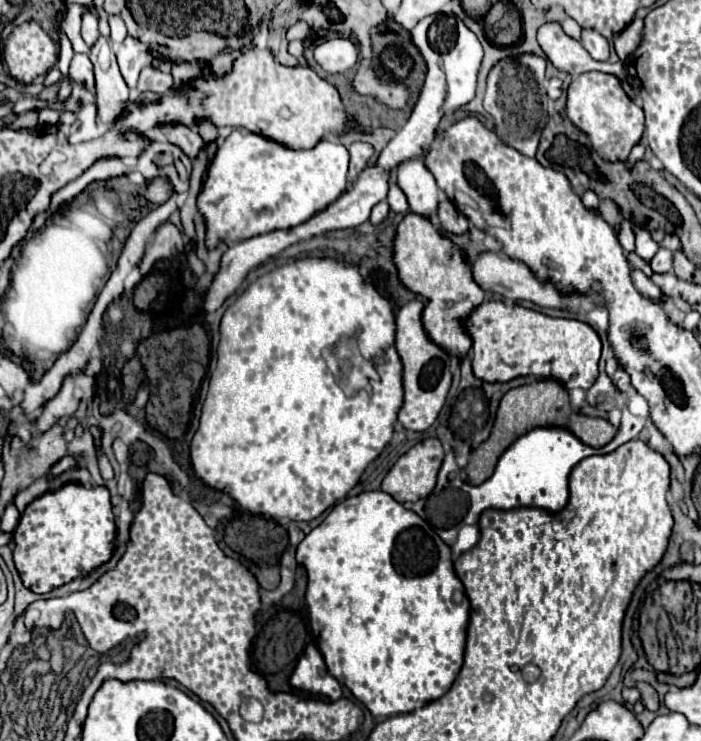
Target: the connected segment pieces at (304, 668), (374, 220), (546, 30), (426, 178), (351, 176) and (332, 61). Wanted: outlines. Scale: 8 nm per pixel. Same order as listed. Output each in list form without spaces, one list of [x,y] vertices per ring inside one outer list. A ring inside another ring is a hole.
[[[309,644],[299,658],[291,676],[291,686],[311,694],[323,694],[331,700],[341,698],[341,684],[327,672],[323,656],[315,644]]]
[[[383,200],[383,202],[379,202],[373,210],[371,210],[371,218],[369,218],[369,222],[373,224],[373,226],[379,226],[381,222],[385,222],[385,218],[387,218],[387,214],[389,214],[389,204]]]
[[[547,22],[537,30],[537,40],[547,54],[547,58],[563,72],[569,74],[583,74],[591,70],[607,72],[617,76],[619,80],[625,80],[625,66],[623,62],[597,62],[593,60],[587,50],[581,46],[579,40],[567,36],[559,22]]]
[[[411,158],[397,166],[397,182],[409,200],[409,210],[435,218],[439,194],[444,194],[433,174],[425,166],[425,158]]]
[[[353,142],[347,150],[349,150],[349,154],[351,154],[347,180],[349,180],[349,184],[353,184],[355,178],[357,178],[357,174],[367,166],[367,160],[369,160],[371,154],[373,154],[373,146],[371,146],[371,144],[365,144],[365,142]]]
[[[335,38],[315,48],[315,60],[329,72],[345,72],[357,64],[357,48],[349,38]]]

